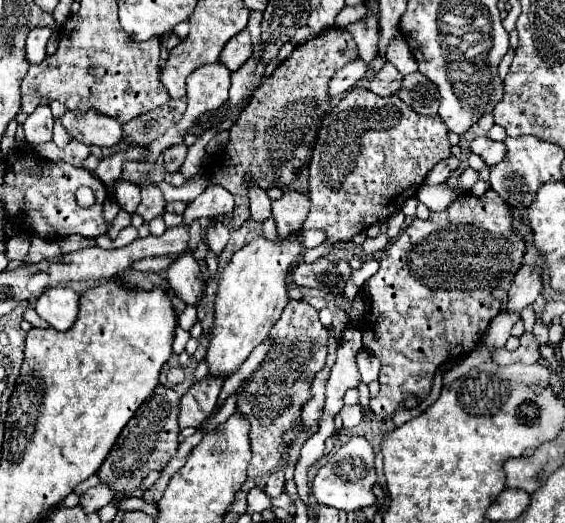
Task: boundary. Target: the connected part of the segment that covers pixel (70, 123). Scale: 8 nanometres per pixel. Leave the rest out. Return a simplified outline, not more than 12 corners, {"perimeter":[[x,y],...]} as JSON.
{"perimeter":[[98,113],[74,115],[62,125],[76,141],[114,147],[122,141],[122,125]]}

